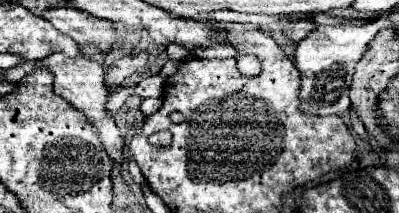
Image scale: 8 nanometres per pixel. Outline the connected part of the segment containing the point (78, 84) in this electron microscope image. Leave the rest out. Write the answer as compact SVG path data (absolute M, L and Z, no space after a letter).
M52 54L48 58L42 58L40 64L56 76L56 80L54 80L56 94L66 98L76 110L80 110L88 118L90 126L94 128L100 142L104 144L106 154L112 158L114 166L122 166L124 164L124 138L120 136L120 130L118 130L114 118L106 110L110 90L104 86L104 68L102 68L102 64L92 60L92 58L86 58L82 54L76 56L76 58L68 58L66 54Z

